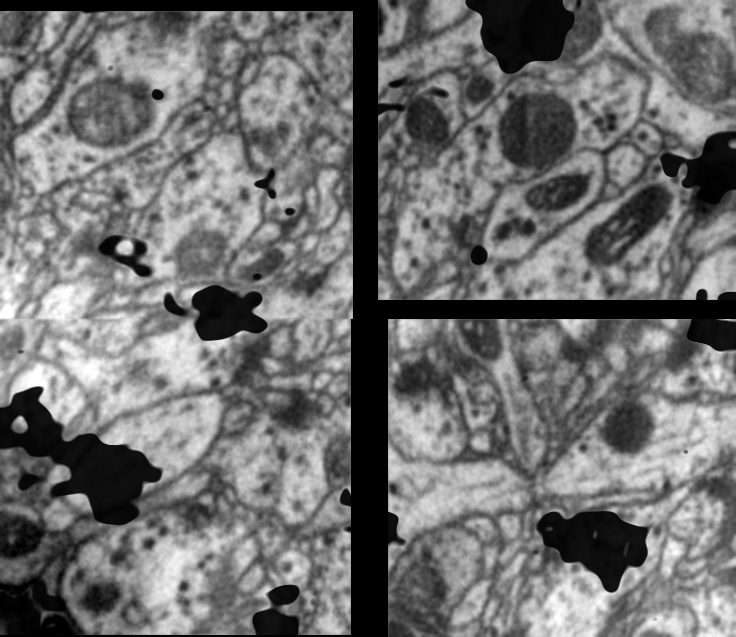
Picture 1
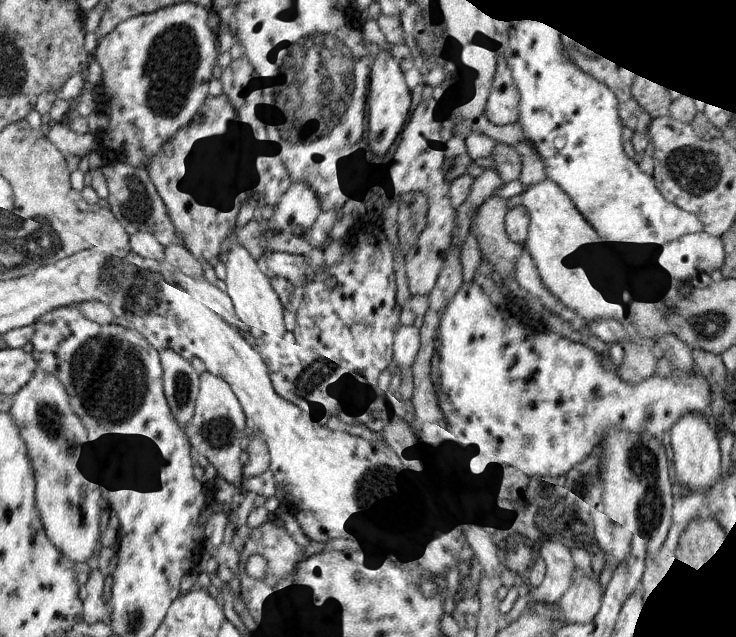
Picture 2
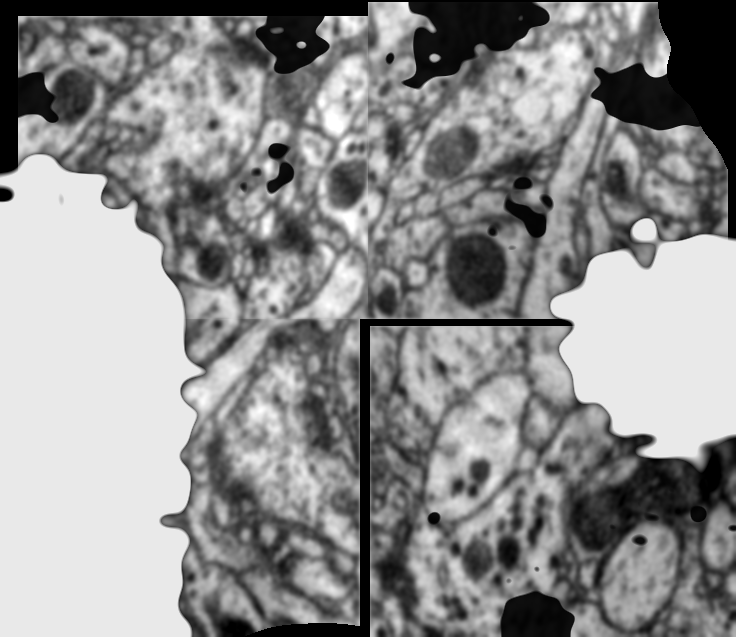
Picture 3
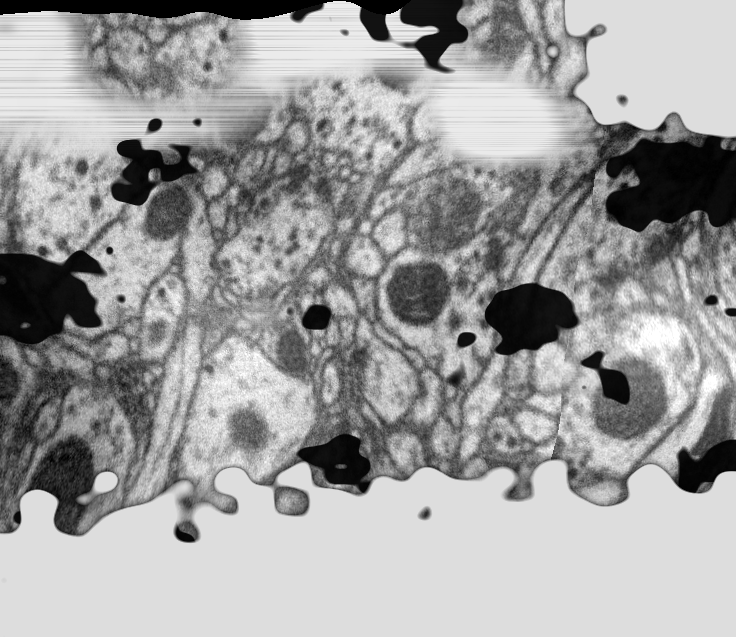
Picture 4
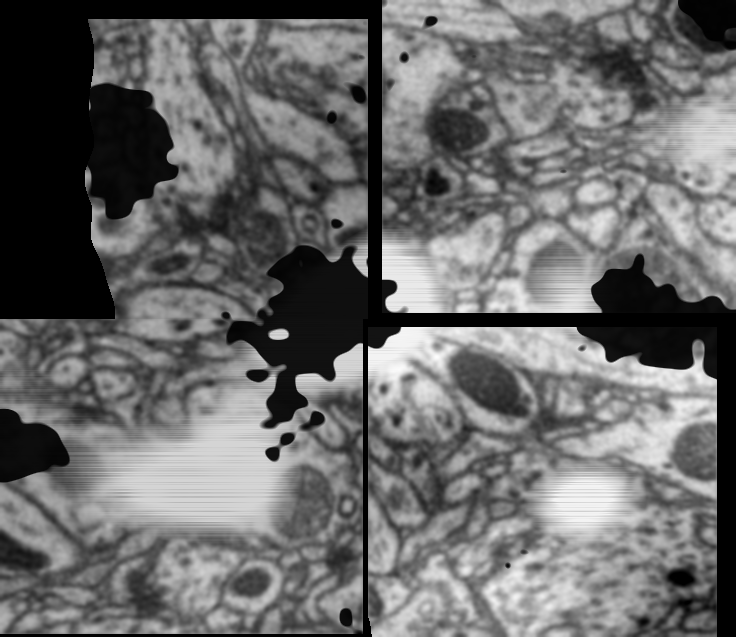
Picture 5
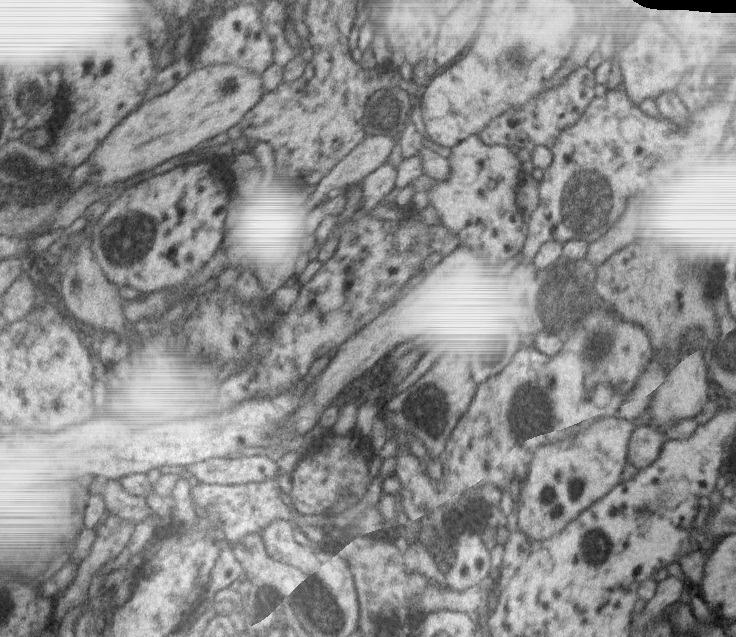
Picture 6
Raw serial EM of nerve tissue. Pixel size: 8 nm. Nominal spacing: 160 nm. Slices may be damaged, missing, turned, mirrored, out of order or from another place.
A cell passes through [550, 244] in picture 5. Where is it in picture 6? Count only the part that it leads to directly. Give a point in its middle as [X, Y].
[479, 204]

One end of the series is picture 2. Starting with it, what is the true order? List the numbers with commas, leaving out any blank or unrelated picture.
2, 1, 6, 3, 4, 5

